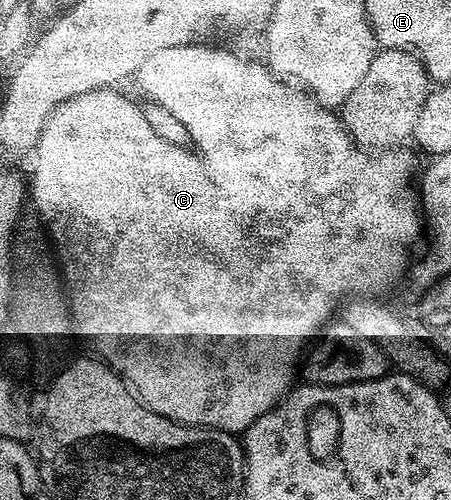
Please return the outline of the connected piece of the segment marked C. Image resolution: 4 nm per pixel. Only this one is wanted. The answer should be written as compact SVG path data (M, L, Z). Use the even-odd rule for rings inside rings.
M200 43L197 45L169 47L168 49L164 49L161 54L162 60L167 60L167 65L163 65L159 69L158 100L164 102L169 111L181 119L181 123L189 131L194 147L199 148L199 153L194 153L191 147L183 148L181 146L174 146L173 143L167 143L161 139L145 121L142 108L138 104L135 106L133 102L126 101L118 93L120 91L118 88L108 87L106 89L98 89L97 91L85 91L85 95L77 95L73 99L61 103L55 108L53 115L49 115L49 119L41 131L41 139L35 144L33 150L35 174L31 177L31 185L29 181L29 197L30 200L31 197L35 200L35 209L39 212L37 214L38 220L41 222L53 249L55 245L55 253L59 256L59 265L63 268L63 281L67 284L65 296L69 302L73 333L76 333L79 337L84 337L95 348L94 356L110 365L127 382L127 388L135 394L137 400L146 409L151 409L154 413L162 417L170 417L171 420L179 422L180 425L190 425L204 429L219 429L222 433L242 435L254 421L261 419L261 415L265 415L265 411L269 411L274 405L278 405L279 400L291 392L293 382L296 380L296 378L294 379L295 373L297 377L297 366L300 364L301 354L320 336L318 333L326 327L327 320L330 317L334 318L336 316L337 302L340 299L354 296L366 297L368 295L379 295L377 293L381 292L398 275L399 257L406 255L407 248L418 239L419 233L421 237L421 206L416 190L413 188L413 182L417 177L417 169L415 173L415 157L407 150L407 147L396 147L390 151L380 152L378 155L372 155L370 152L360 149L355 144L354 139L347 133L347 128L343 126L343 118L338 112L324 109L322 105L315 102L314 97L310 93L296 87L294 84L288 83L286 80L276 77L267 68L266 64L259 62L258 65L255 61L246 61L245 58L238 57L237 54L230 53L227 49L218 49L216 45L215 43ZM219 149L231 149L231 161L219 161Z

